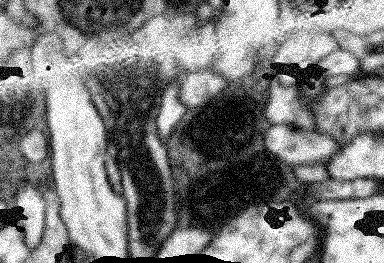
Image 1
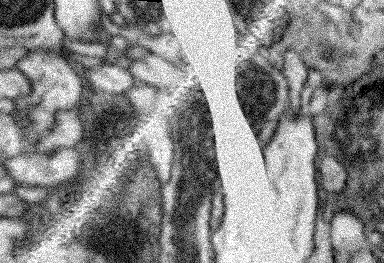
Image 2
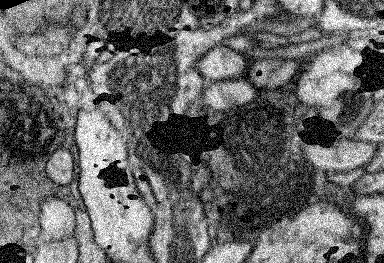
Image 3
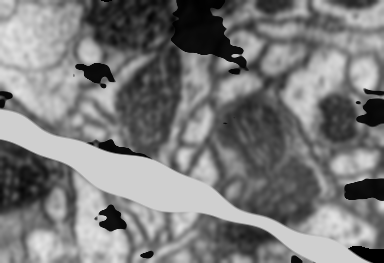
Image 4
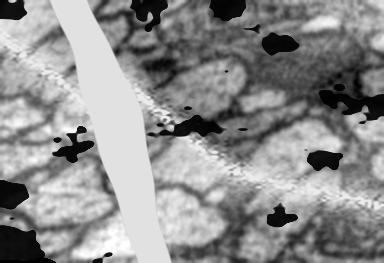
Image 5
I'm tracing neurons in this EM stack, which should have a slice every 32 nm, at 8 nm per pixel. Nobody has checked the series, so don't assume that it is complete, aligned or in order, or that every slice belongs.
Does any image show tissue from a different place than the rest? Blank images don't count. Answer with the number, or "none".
5

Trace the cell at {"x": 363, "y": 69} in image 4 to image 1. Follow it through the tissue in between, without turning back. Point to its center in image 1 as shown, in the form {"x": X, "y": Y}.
{"x": 338, "y": 64}

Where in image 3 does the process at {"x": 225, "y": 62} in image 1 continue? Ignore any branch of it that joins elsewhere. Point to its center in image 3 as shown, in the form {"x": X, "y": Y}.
{"x": 267, "y": 75}

